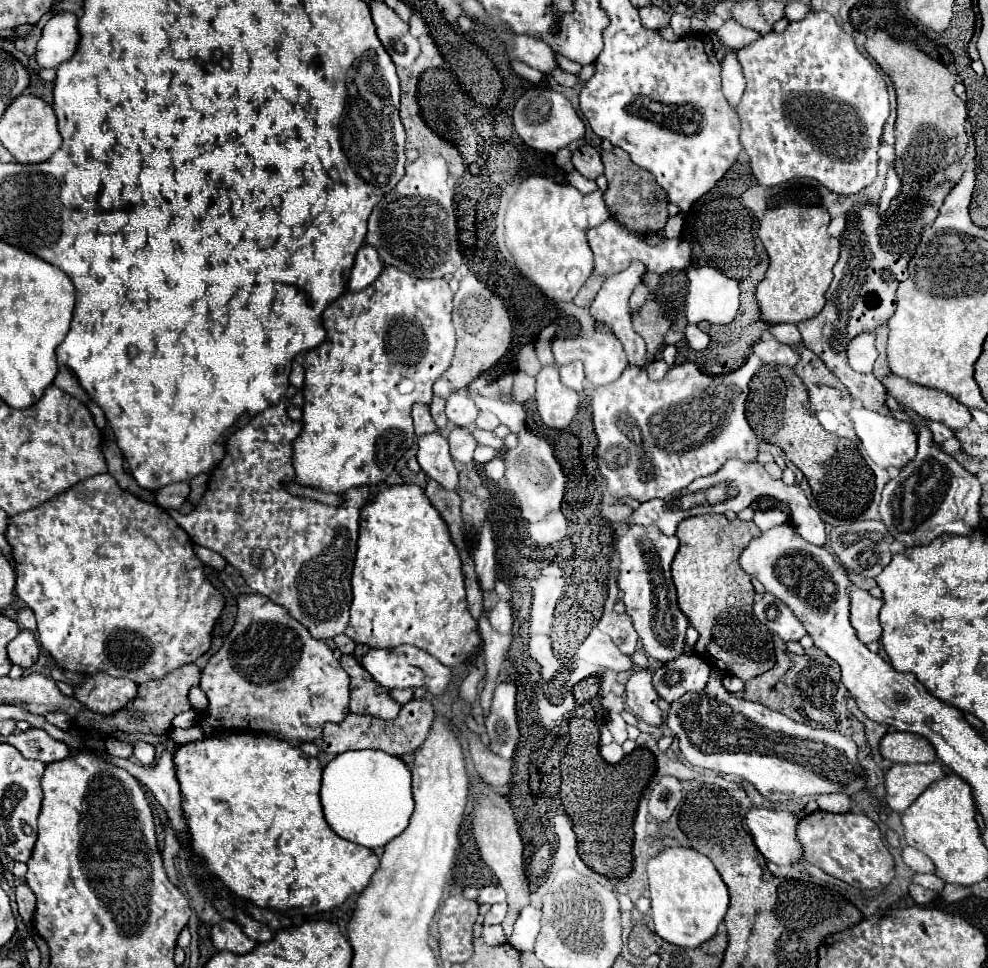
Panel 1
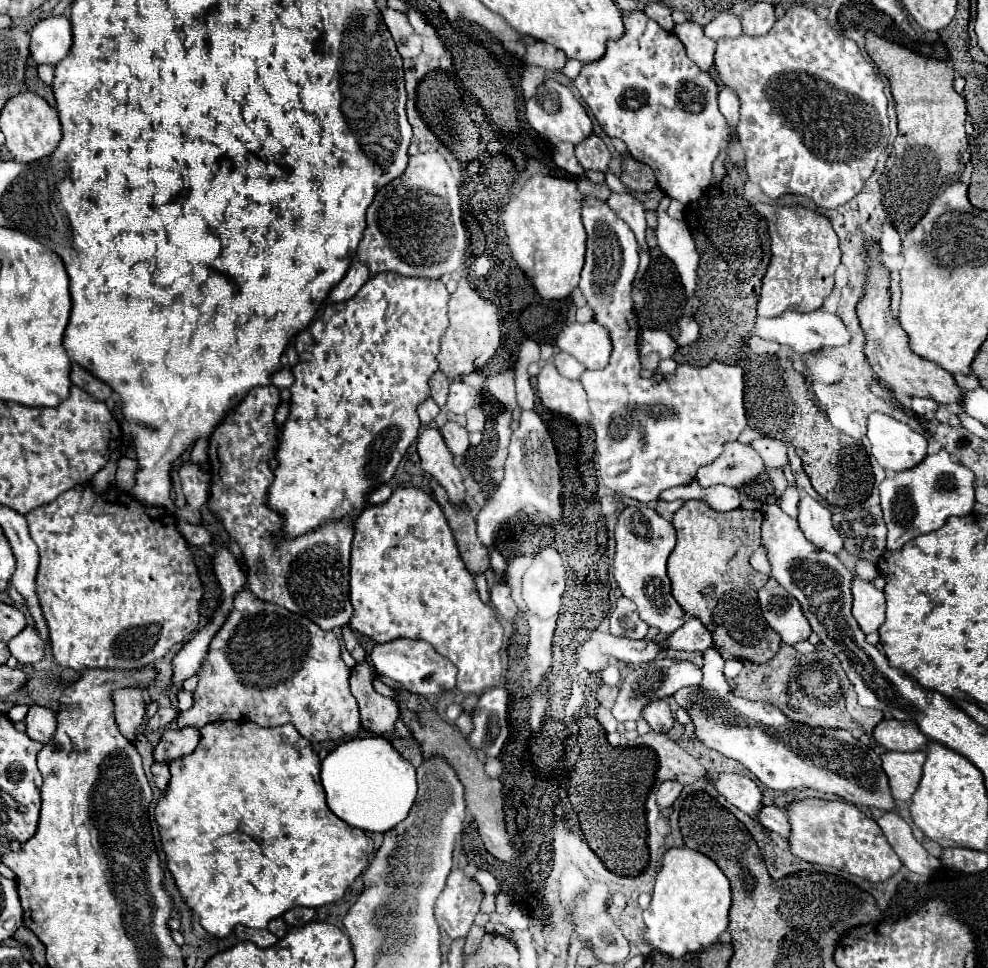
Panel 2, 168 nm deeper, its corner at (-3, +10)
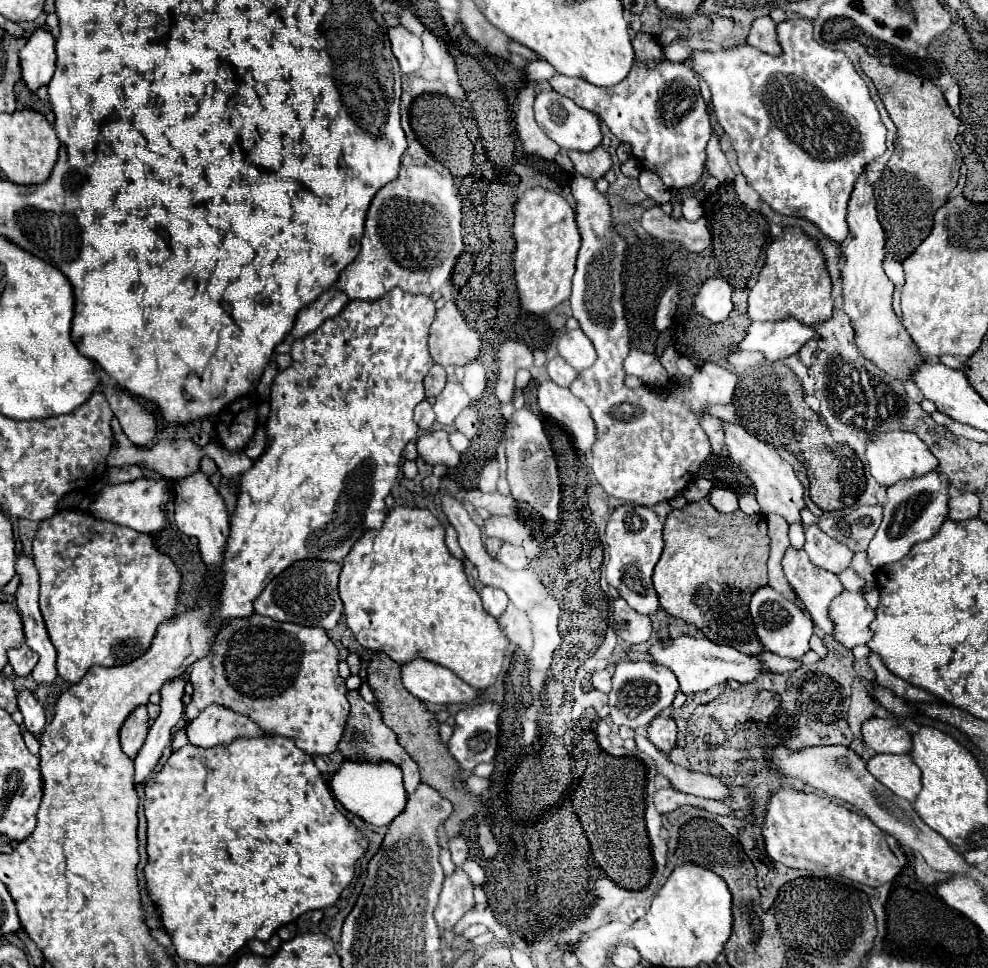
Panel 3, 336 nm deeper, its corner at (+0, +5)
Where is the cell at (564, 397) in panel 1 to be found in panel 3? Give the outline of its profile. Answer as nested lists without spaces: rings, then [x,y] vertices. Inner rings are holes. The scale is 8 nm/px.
[[[547,380],[537,390],[537,404],[543,414],[555,418],[571,430],[575,448],[583,452],[589,452],[593,448],[597,440],[595,422],[589,414],[589,408],[577,396],[573,396],[569,388]]]

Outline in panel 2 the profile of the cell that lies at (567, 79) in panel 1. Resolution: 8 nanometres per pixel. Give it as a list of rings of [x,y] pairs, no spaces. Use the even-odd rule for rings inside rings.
[[[534,43],[528,45],[524,61],[530,65],[540,65],[546,71],[560,71],[566,65],[566,55],[562,55],[562,51],[558,51],[554,45],[550,43]]]

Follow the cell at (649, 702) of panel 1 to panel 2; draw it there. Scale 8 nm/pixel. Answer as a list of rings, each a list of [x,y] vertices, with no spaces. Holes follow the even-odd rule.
[[[650,701],[648,707],[642,707],[642,717],[650,723],[654,731],[668,731],[674,725],[672,711],[666,701]]]

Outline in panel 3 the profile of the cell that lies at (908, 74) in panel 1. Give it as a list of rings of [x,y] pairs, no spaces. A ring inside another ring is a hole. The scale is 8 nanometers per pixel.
[[[869,54],[859,60],[859,66],[875,84],[889,118],[897,126],[893,156],[873,188],[879,222],[885,230],[885,252],[897,262],[903,262],[909,258],[909,252],[915,252],[915,248],[929,236],[933,214],[947,202],[949,192],[957,186],[959,168],[963,164],[957,142],[961,122],[953,116],[943,92],[931,80],[923,80],[893,66],[883,66]]]

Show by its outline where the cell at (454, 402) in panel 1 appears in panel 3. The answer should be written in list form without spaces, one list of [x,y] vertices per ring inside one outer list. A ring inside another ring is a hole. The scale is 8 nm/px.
[[[447,382],[443,392],[437,396],[433,410],[437,414],[437,422],[443,426],[451,426],[457,414],[469,406],[467,392],[457,382]]]

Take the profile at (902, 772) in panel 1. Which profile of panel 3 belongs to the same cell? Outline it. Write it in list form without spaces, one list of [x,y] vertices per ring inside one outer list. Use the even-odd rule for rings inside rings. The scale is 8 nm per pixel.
[[[875,754],[867,760],[867,768],[895,796],[915,802],[921,790],[921,770],[909,754]]]

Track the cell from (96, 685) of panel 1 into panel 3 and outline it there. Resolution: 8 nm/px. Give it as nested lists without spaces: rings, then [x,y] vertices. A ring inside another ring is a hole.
[[[139,706],[137,710],[133,710],[129,714],[129,718],[125,720],[123,728],[121,728],[121,748],[129,758],[135,758],[137,752],[141,750],[141,746],[145,744],[149,732],[149,716],[147,716],[147,708]]]

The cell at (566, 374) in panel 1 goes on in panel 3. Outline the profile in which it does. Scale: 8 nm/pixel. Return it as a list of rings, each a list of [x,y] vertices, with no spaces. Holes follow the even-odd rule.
[[[555,356],[553,360],[547,362],[547,372],[549,372],[549,378],[559,386],[569,386],[577,376],[577,372],[561,356]]]

